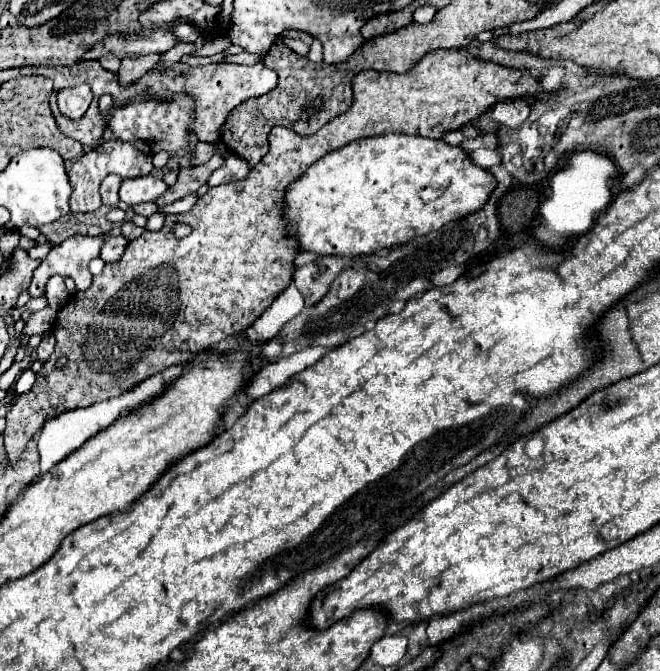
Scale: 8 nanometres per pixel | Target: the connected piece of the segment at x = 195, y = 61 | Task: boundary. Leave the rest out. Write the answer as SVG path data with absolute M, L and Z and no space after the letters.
M218 53L212 56L206 56L206 57L189 56L189 54L187 54L187 56L183 56L181 58L181 62L187 65L190 65L192 67L197 67L197 66L204 66L207 64L221 62L221 60L223 60L225 56L226 55L223 53Z

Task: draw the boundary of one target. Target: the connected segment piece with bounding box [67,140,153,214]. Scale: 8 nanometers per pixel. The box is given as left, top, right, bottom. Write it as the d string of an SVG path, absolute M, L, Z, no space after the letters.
M109 140L109 142L99 144L99 146L93 148L91 152L79 156L79 158L71 164L71 168L67 170L69 180L71 180L71 186L73 186L71 200L69 200L71 212L73 212L73 214L79 214L79 212L97 212L97 210L101 208L99 186L101 186L101 180L103 180L107 174L119 174L121 178L139 178L139 176L151 174L151 170L153 170L151 156L139 152L133 144L125 144L125 142L121 142L121 140Z

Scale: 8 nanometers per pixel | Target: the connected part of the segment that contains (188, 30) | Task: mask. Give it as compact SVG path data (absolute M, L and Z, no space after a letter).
M187 23L174 28L173 33L179 42L184 43L193 43L200 35L197 28Z

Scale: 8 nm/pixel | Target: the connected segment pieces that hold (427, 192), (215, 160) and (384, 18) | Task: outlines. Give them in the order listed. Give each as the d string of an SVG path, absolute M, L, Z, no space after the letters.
M381 134L351 142L315 162L313 172L305 172L287 188L285 214L291 228L295 228L293 232L297 234L297 240L301 240L301 248L317 254L355 258L361 254L371 254L379 248L389 250L397 244L407 244L415 236L425 236L451 220L479 212L495 188L497 180L491 172L475 166L469 152L461 146L409 134Z
M215 154L207 164L203 166L195 166L195 168L181 168L177 182L167 188L167 192L163 196L159 196L159 200L155 200L157 206L165 206L165 204L173 204L175 200L197 192L203 184L207 184L207 178L211 176L211 172L215 168L219 168L223 164L223 158L219 154Z
M413 6L405 8L405 10L399 10L399 12L389 12L389 14L379 14L371 20L365 22L365 26L361 28L361 34L365 40L371 40L375 36L381 36L381 34L389 34L389 32L395 32L395 28L401 28L401 24L405 26L403 18L407 18L409 10L413 10Z

